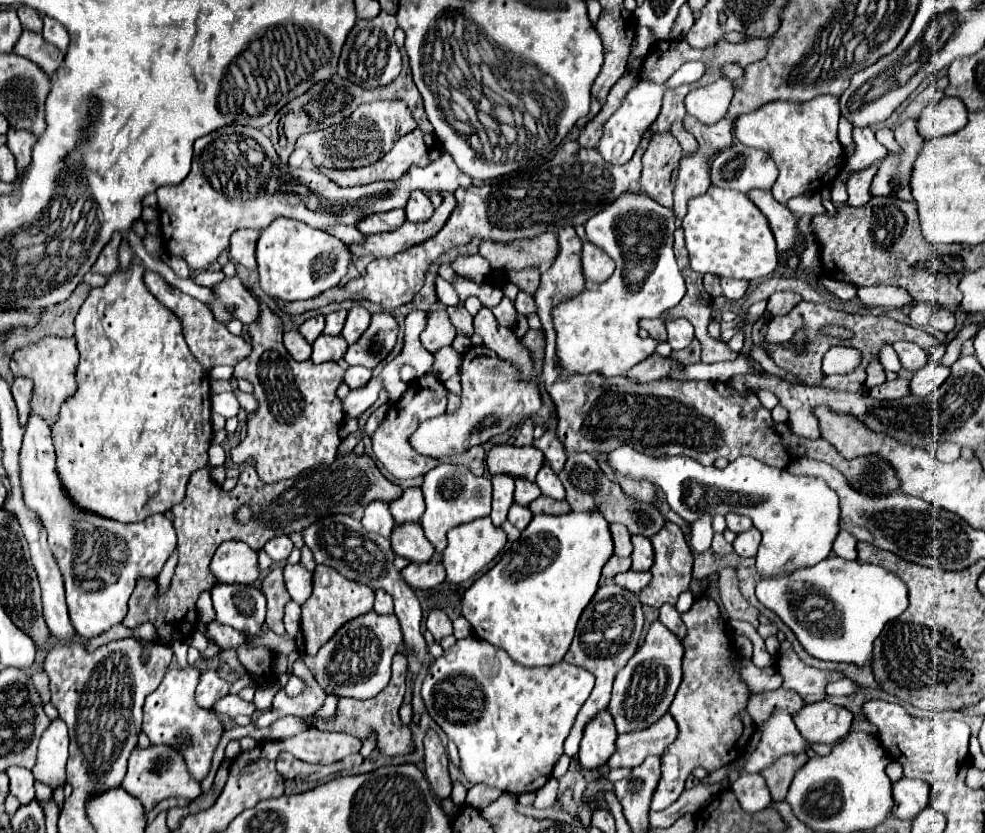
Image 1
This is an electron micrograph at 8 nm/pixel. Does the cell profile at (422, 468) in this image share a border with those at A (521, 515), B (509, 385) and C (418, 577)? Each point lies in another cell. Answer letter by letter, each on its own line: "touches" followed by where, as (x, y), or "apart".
A: apart
B: touches (415, 430)
C: apart

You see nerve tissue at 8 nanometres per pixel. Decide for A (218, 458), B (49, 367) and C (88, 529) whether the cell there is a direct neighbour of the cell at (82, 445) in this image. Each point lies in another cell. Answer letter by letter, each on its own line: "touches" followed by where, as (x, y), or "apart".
A: touches (208, 454)
B: touches (75, 380)
C: touches (77, 505)

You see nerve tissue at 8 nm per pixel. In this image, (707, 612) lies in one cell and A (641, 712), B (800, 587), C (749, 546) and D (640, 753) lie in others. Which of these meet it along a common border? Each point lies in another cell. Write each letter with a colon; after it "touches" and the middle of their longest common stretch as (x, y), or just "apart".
A: touches (682, 675)
B: apart
C: apart
D: touches (677, 732)

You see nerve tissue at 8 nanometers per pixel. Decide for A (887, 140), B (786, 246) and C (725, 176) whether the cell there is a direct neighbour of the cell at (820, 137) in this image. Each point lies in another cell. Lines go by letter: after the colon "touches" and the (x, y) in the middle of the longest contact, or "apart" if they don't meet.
A: apart
B: touches (775, 199)
C: touches (767, 154)

